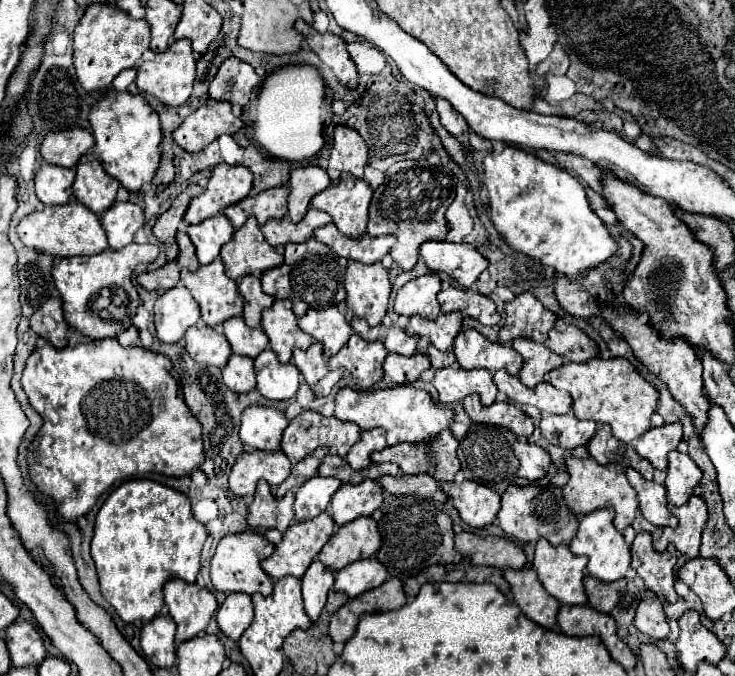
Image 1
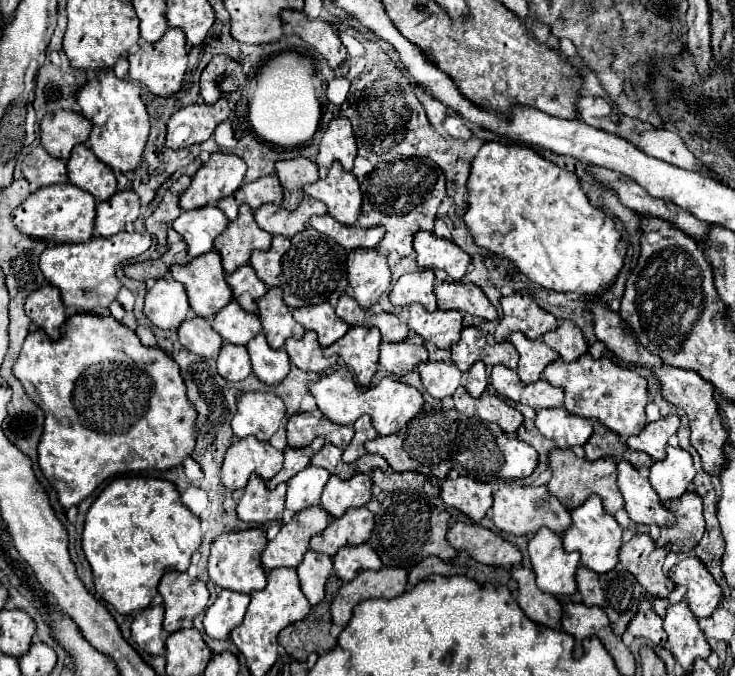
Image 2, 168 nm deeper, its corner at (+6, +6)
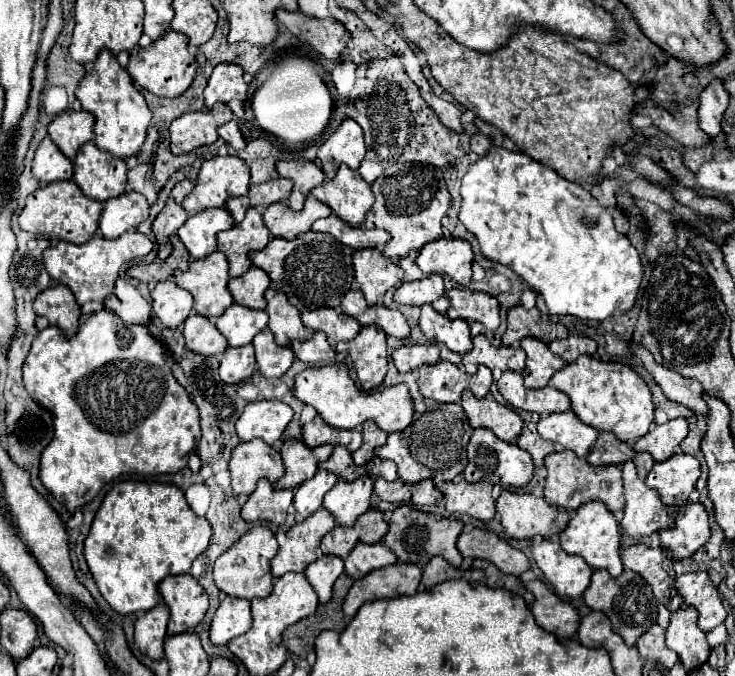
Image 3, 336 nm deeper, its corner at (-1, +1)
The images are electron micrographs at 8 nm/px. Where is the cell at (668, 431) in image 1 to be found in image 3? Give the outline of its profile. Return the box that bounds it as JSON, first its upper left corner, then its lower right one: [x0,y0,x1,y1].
[635,419,687,461]

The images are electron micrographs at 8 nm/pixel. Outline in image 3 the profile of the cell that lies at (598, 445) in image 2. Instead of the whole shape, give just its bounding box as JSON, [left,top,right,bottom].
[587,431,633,465]

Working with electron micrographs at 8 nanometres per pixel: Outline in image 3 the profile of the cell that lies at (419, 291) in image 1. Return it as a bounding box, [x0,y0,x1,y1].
[393,275,449,315]

